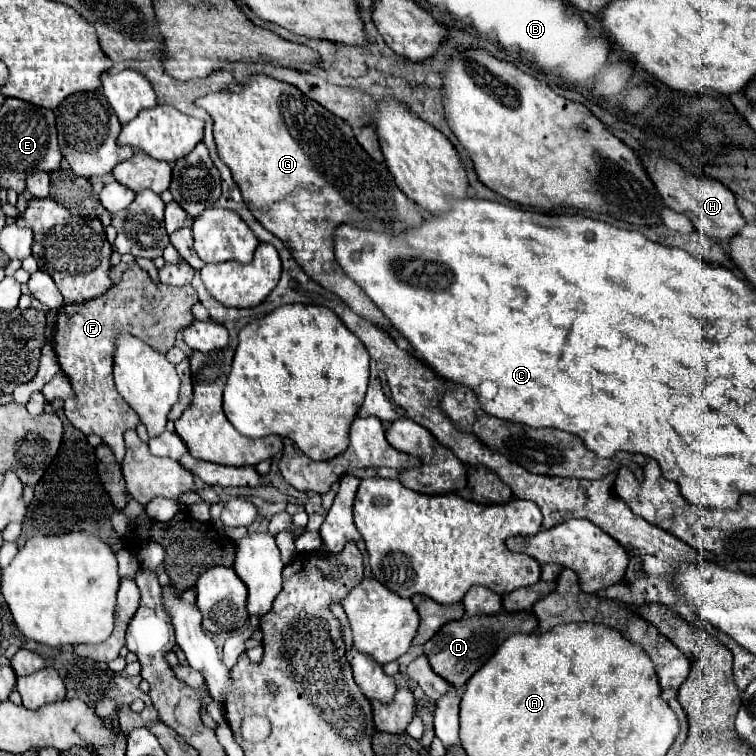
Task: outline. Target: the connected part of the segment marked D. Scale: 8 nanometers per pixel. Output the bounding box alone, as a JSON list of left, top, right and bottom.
[424,612,538,688]

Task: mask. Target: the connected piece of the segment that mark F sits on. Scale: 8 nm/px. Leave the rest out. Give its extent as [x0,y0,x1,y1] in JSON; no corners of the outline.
[54,264,198,464]

